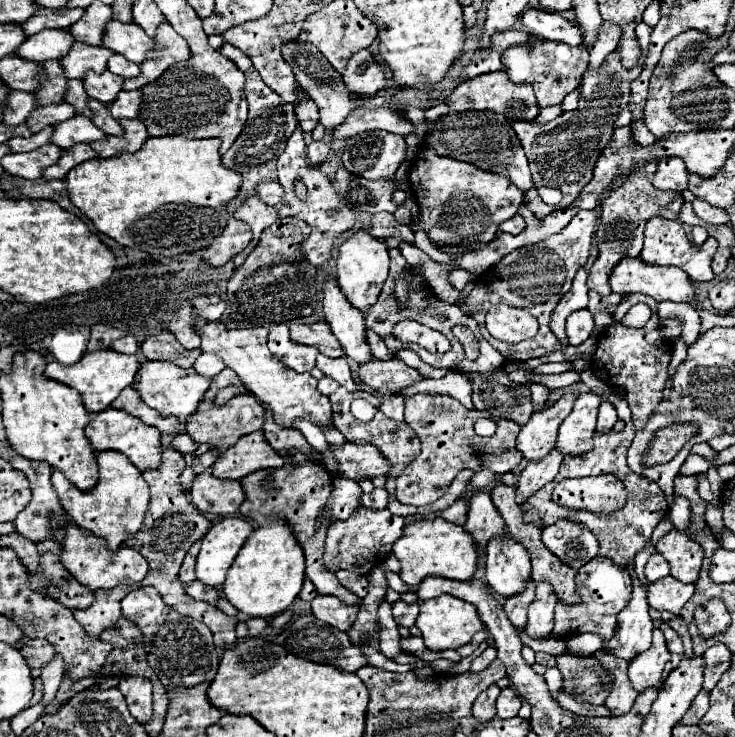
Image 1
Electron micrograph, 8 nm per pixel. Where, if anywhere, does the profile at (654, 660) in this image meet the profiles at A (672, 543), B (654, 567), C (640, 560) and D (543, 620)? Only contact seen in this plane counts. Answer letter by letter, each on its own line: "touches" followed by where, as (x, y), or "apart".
A: apart
B: apart
C: apart
D: apart

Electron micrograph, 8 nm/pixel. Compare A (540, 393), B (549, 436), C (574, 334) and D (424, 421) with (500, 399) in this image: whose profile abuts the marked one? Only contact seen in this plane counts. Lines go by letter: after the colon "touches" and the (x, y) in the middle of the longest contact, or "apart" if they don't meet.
A: touches (531, 399)
B: touches (528, 419)
C: apart
D: touches (509, 420)

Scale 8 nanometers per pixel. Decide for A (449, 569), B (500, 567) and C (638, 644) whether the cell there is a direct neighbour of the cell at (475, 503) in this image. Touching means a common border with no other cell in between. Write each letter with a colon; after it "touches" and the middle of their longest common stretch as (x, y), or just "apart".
A: touches (471, 537)
B: touches (492, 537)
C: apart

